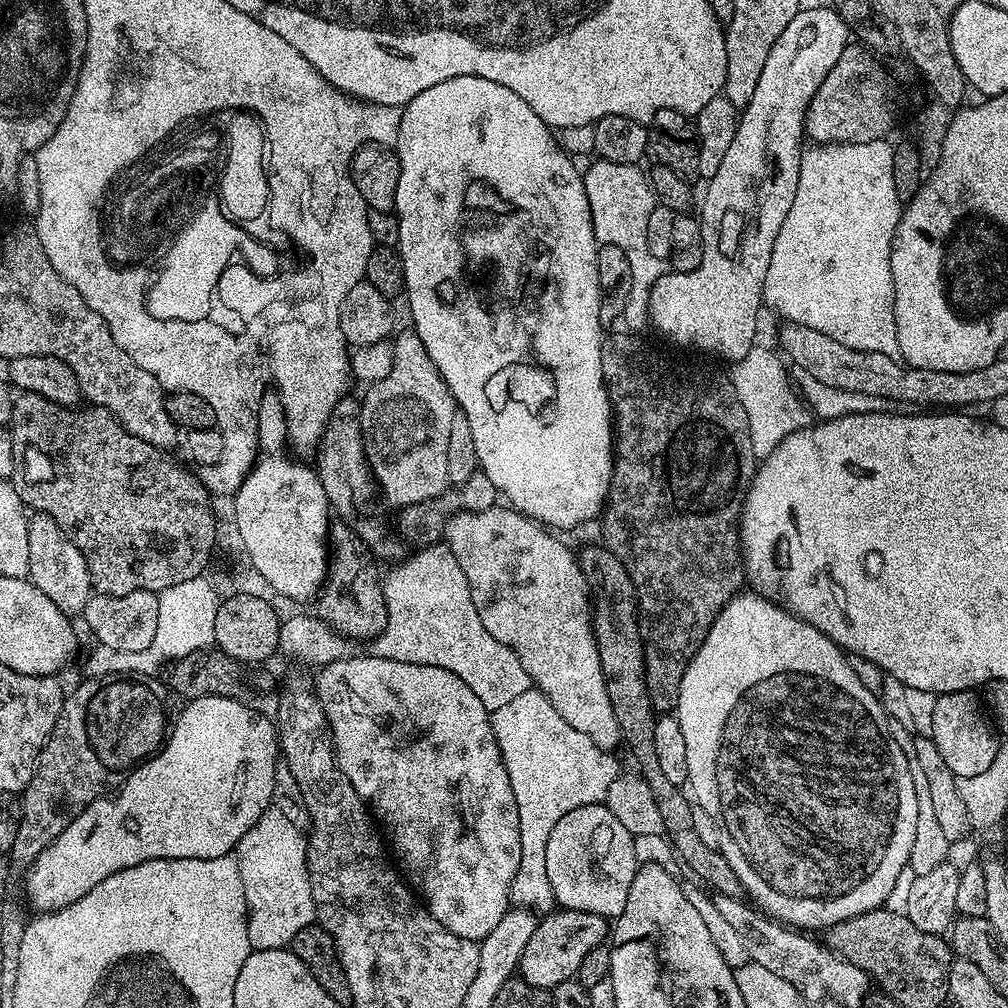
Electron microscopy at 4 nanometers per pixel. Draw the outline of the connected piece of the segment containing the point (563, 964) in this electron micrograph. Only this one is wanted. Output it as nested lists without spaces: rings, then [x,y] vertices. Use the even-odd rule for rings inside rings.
[[[573,908],[552,910],[545,916],[548,917],[545,920],[543,917],[537,923],[534,934],[530,934],[526,950],[522,950],[518,976],[530,986],[551,990],[577,975],[586,954],[599,944],[605,943],[610,932],[610,924],[603,916]]]

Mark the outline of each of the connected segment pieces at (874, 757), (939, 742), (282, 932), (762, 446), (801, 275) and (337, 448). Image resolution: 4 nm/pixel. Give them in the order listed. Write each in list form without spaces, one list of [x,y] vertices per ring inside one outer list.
[[[751,590],[741,591],[732,597],[724,608],[721,608],[719,614],[714,618],[714,622],[708,628],[705,640],[700,643],[700,647],[696,649],[692,659],[688,661],[686,670],[682,674],[682,682],[678,690],[678,698],[676,699],[676,707],[674,715],[678,726],[682,726],[682,738],[686,742],[686,770],[688,778],[687,787],[692,787],[691,795],[696,795],[695,803],[697,805],[711,808],[715,811],[716,821],[722,833],[720,838],[720,851],[723,852],[726,862],[730,862],[730,866],[734,870],[734,874],[740,879],[745,893],[750,897],[769,917],[779,921],[783,925],[791,926],[797,930],[810,930],[808,928],[821,928],[827,930],[832,925],[842,922],[846,918],[854,918],[863,912],[869,912],[875,908],[881,907],[885,903],[884,899],[892,896],[892,888],[898,882],[898,878],[905,875],[908,868],[908,859],[910,858],[910,846],[914,846],[914,830],[918,827],[918,798],[914,794],[914,778],[910,778],[910,766],[906,754],[902,754],[902,750],[898,746],[898,742],[894,742],[894,738],[890,738],[890,730],[888,729],[888,716],[884,713],[884,707],[880,705],[880,697],[866,690],[862,686],[861,679],[854,674],[850,668],[850,662],[843,648],[835,644],[829,636],[822,634],[822,630],[818,630],[814,626],[810,626],[802,619],[789,612],[787,608],[770,602],[764,596],[758,595]]]
[[[971,691],[945,692],[936,696],[936,704],[932,707],[932,741],[938,746],[938,754],[946,758],[948,769],[957,778],[974,778],[980,776],[982,770],[990,770],[990,762],[994,762],[998,751],[997,733],[981,701],[977,697],[976,701],[972,695]]]
[[[269,806],[258,822],[243,836],[238,845],[238,859],[242,886],[248,903],[248,937],[253,950],[288,948],[292,939],[316,918],[316,903],[312,893],[312,879],[308,873],[308,842],[305,829],[299,828],[277,806]]]
[[[753,346],[744,358],[735,361],[733,368],[736,369],[731,370],[730,379],[742,402],[742,410],[746,410],[752,452],[763,458],[785,436],[797,432],[799,428],[809,427],[810,413],[790,379],[789,369],[784,369],[785,361],[775,351],[772,353],[770,349],[760,347]]]
[[[887,139],[861,144],[816,144],[805,151],[800,158],[800,177],[798,178],[798,194],[794,194],[794,206],[790,206],[790,214],[786,214],[786,222],[782,222],[782,230],[778,230],[778,238],[774,238],[774,250],[770,254],[770,266],[766,270],[763,303],[768,304],[785,321],[793,324],[804,324],[808,328],[818,330],[829,340],[837,340],[859,352],[877,352],[890,359],[901,359],[898,346],[898,334],[894,326],[894,282],[890,274],[890,254],[892,239],[900,221],[902,202],[894,194],[894,158],[893,145]]]
[[[345,398],[334,406],[320,438],[318,451],[315,453],[317,456],[314,467],[328,495],[331,511],[335,515],[337,512],[340,515],[337,517],[343,523],[349,524],[365,544],[379,550],[387,546],[388,536],[380,532],[379,526],[374,521],[364,517],[364,507],[368,504],[368,491],[373,491],[374,481],[364,455],[364,439],[360,433],[360,405],[359,399]]]

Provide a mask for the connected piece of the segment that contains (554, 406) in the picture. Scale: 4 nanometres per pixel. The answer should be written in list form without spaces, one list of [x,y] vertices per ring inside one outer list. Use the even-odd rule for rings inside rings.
[[[455,76],[455,77],[454,77],[454,78],[450,78],[450,79],[449,79],[449,80],[447,80],[447,81],[446,81],[446,82],[438,82],[438,86],[430,86],[430,90],[422,90],[422,94],[418,94],[418,95],[417,95],[417,96],[415,96],[415,98],[414,98],[414,99],[413,99],[413,100],[411,100],[411,102],[409,102],[409,103],[408,103],[408,104],[405,104],[405,105],[403,105],[403,108],[402,108],[402,111],[401,111],[401,113],[400,113],[400,125],[399,125],[399,126],[398,126],[398,138],[397,138],[397,139],[396,139],[396,142],[395,142],[395,145],[394,145],[394,155],[395,155],[395,157],[396,157],[396,161],[397,161],[397,162],[399,162],[399,163],[400,163],[400,173],[399,173],[399,174],[398,174],[398,186],[397,186],[397,187],[396,187],[396,199],[395,199],[395,201],[394,201],[394,212],[397,212],[397,214],[398,214],[398,215],[400,215],[400,221],[398,221],[398,222],[397,222],[397,224],[396,224],[396,240],[397,240],[397,242],[396,242],[396,241],[395,241],[395,243],[396,243],[396,244],[397,244],[397,245],[398,245],[398,251],[399,251],[399,253],[400,253],[400,261],[401,261],[401,262],[402,262],[402,266],[403,266],[403,267],[404,267],[404,292],[405,292],[405,293],[406,293],[406,297],[407,297],[407,296],[408,296],[408,312],[409,312],[409,314],[410,314],[410,315],[412,315],[412,324],[410,324],[410,328],[411,328],[411,331],[413,331],[413,332],[416,332],[416,333],[417,333],[417,334],[418,334],[418,338],[419,338],[419,339],[420,339],[420,341],[421,341],[421,342],[422,342],[422,346],[426,346],[426,354],[430,354],[430,358],[431,358],[431,359],[432,359],[432,361],[433,361],[433,362],[434,362],[434,366],[435,366],[435,367],[436,367],[436,369],[438,369],[438,371],[439,371],[439,372],[440,372],[440,377],[442,377],[442,379],[444,379],[444,381],[445,381],[445,382],[446,382],[446,386],[447,386],[447,387],[448,387],[448,389],[450,389],[450,391],[452,391],[452,399],[453,399],[453,400],[455,400],[455,402],[456,402],[456,406],[457,406],[457,409],[459,409],[459,411],[461,411],[461,412],[464,412],[464,413],[465,413],[465,414],[466,414],[466,419],[467,419],[467,421],[468,421],[468,422],[470,422],[470,431],[471,431],[471,433],[472,433],[472,434],[473,434],[473,442],[474,442],[474,450],[475,450],[475,451],[476,451],[476,462],[477,462],[477,465],[478,465],[478,468],[479,468],[479,471],[480,471],[480,472],[481,472],[481,473],[482,473],[482,475],[483,475],[483,476],[485,476],[485,477],[486,477],[486,478],[490,478],[490,482],[491,482],[491,483],[492,483],[492,485],[493,485],[493,486],[495,486],[495,488],[496,488],[496,490],[497,490],[497,493],[499,493],[499,495],[500,495],[500,496],[501,496],[501,497],[503,497],[503,499],[504,499],[504,496],[505,496],[505,498],[506,498],[506,499],[508,499],[508,500],[505,500],[505,501],[507,501],[507,503],[508,503],[508,504],[509,504],[509,505],[511,505],[511,507],[513,507],[513,508],[515,508],[515,509],[516,509],[516,511],[517,511],[517,512],[522,512],[522,513],[524,513],[524,515],[526,515],[526,516],[528,516],[528,517],[530,517],[530,519],[531,519],[531,520],[537,520],[537,521],[538,521],[538,523],[539,523],[539,524],[543,524],[543,525],[545,525],[545,526],[547,526],[547,527],[548,527],[548,528],[549,528],[549,529],[552,529],[552,530],[560,530],[560,529],[556,529],[556,528],[576,528],[576,527],[578,527],[578,526],[579,526],[579,524],[580,524],[580,523],[582,523],[582,522],[583,522],[583,520],[584,520],[584,516],[585,516],[585,518],[586,518],[586,519],[588,519],[588,520],[592,520],[592,519],[594,519],[594,518],[595,518],[595,516],[596,516],[596,519],[597,519],[597,517],[599,517],[599,516],[600,516],[600,515],[601,515],[601,512],[602,512],[602,509],[603,509],[603,507],[604,507],[604,505],[605,505],[605,503],[606,503],[606,501],[607,501],[607,499],[608,499],[608,487],[609,487],[609,486],[610,486],[610,482],[611,482],[611,481],[612,481],[612,458],[613,458],[613,455],[614,455],[614,413],[613,413],[613,411],[612,411],[612,403],[611,403],[611,402],[609,402],[609,400],[608,400],[608,390],[607,390],[607,388],[605,388],[605,386],[604,386],[604,375],[603,375],[603,374],[602,374],[602,354],[601,354],[601,353],[600,353],[600,345],[601,345],[601,343],[602,343],[602,334],[601,334],[601,336],[600,336],[600,331],[602,331],[602,325],[601,325],[601,322],[600,322],[600,283],[599,283],[599,282],[598,282],[598,266],[597,266],[597,265],[596,265],[596,254],[597,254],[597,251],[598,251],[598,241],[597,241],[597,238],[596,238],[596,235],[595,235],[595,234],[594,234],[594,226],[593,226],[593,225],[592,225],[592,215],[591,215],[591,214],[590,214],[590,202],[589,202],[589,201],[588,201],[588,199],[587,199],[587,198],[586,198],[586,190],[585,190],[585,189],[584,189],[584,177],[583,177],[583,175],[582,175],[582,173],[580,173],[580,171],[578,171],[578,169],[577,169],[577,168],[576,168],[576,162],[575,162],[575,159],[573,159],[573,157],[572,157],[572,156],[571,156],[571,155],[570,155],[570,156],[569,156],[569,157],[568,157],[568,156],[567,156],[567,154],[566,154],[566,153],[564,153],[564,152],[563,152],[563,150],[562,150],[562,149],[560,149],[560,144],[559,144],[559,142],[558,142],[558,141],[556,141],[556,140],[555,140],[555,138],[554,138],[554,137],[552,137],[552,136],[555,136],[555,135],[554,135],[554,132],[553,132],[553,129],[551,129],[551,128],[549,128],[549,127],[548,127],[548,125],[547,125],[547,124],[544,124],[544,123],[543,123],[543,122],[542,122],[542,118],[538,118],[538,114],[534,114],[534,110],[530,110],[530,106],[526,106],[526,102],[522,102],[522,98],[518,98],[518,94],[514,94],[514,90],[506,90],[506,86],[498,86],[498,82],[490,82],[490,78],[478,78],[478,77],[477,77],[477,76]]]

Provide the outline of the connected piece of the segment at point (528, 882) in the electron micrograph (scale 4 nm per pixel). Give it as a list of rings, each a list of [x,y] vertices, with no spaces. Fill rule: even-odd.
[[[530,690],[526,694],[506,702],[496,712],[491,713],[492,729],[498,742],[498,750],[502,762],[506,766],[506,774],[510,778],[510,790],[514,792],[514,802],[518,808],[520,823],[520,861],[512,883],[511,903],[518,908],[529,910],[548,910],[553,907],[552,887],[546,878],[546,838],[550,838],[550,830],[554,830],[554,822],[562,818],[570,810],[578,806],[599,804],[606,798],[606,790],[610,790],[610,782],[618,774],[616,760],[611,751],[599,748],[586,734],[578,734],[552,703],[538,690]]]

